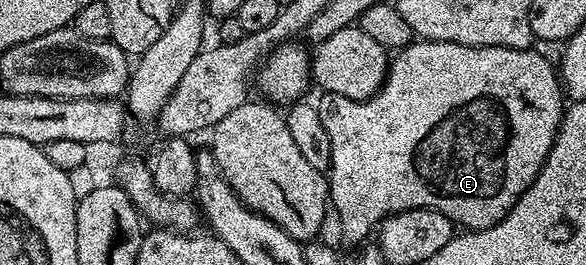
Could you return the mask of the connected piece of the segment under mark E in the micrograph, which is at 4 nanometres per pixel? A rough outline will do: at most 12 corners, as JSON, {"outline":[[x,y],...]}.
{"outline":[[419,40],[317,107],[329,204],[507,217],[565,111],[531,48]]}

